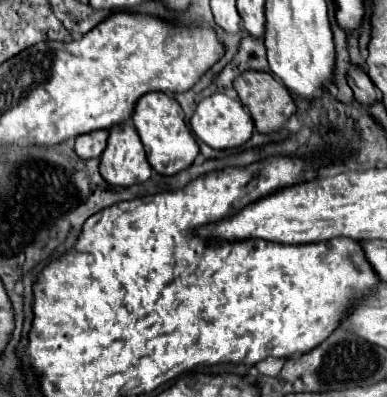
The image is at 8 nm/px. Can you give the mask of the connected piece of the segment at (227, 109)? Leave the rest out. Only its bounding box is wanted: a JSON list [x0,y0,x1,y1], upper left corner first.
[190,93,254,149]

